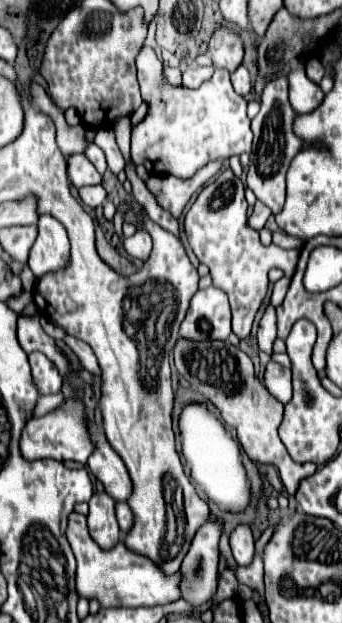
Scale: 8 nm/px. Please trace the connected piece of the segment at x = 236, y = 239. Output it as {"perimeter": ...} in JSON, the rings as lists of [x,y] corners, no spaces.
{"perimeter":[[[225,168],[215,182],[207,184],[185,216],[185,232],[189,244],[199,258],[211,270],[213,286],[229,296],[233,312],[233,332],[243,340],[249,336],[257,310],[267,294],[267,274],[271,268],[281,268],[285,276],[293,276],[299,250],[283,250],[275,244],[263,246],[259,232],[247,224],[247,200],[245,186],[231,168]]]}

